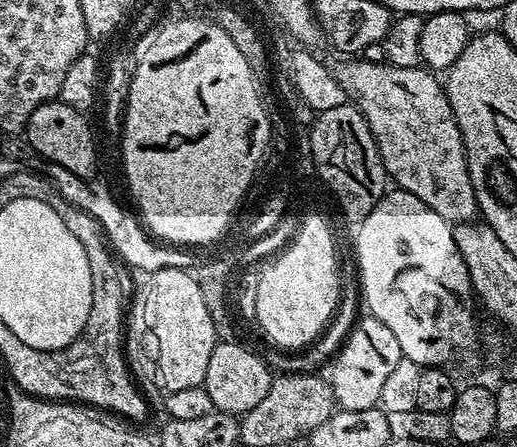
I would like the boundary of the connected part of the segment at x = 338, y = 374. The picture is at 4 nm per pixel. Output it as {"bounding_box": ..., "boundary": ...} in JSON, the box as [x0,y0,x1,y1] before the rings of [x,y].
{"bounding_box":[327,316,401,410],"boundary":[[[372,316],[358,317],[349,337],[332,359],[333,371],[327,374],[327,381],[333,390],[334,403],[342,410],[366,410],[377,406],[379,392],[401,358],[399,340],[395,340],[391,328],[387,328],[383,320]]]}

